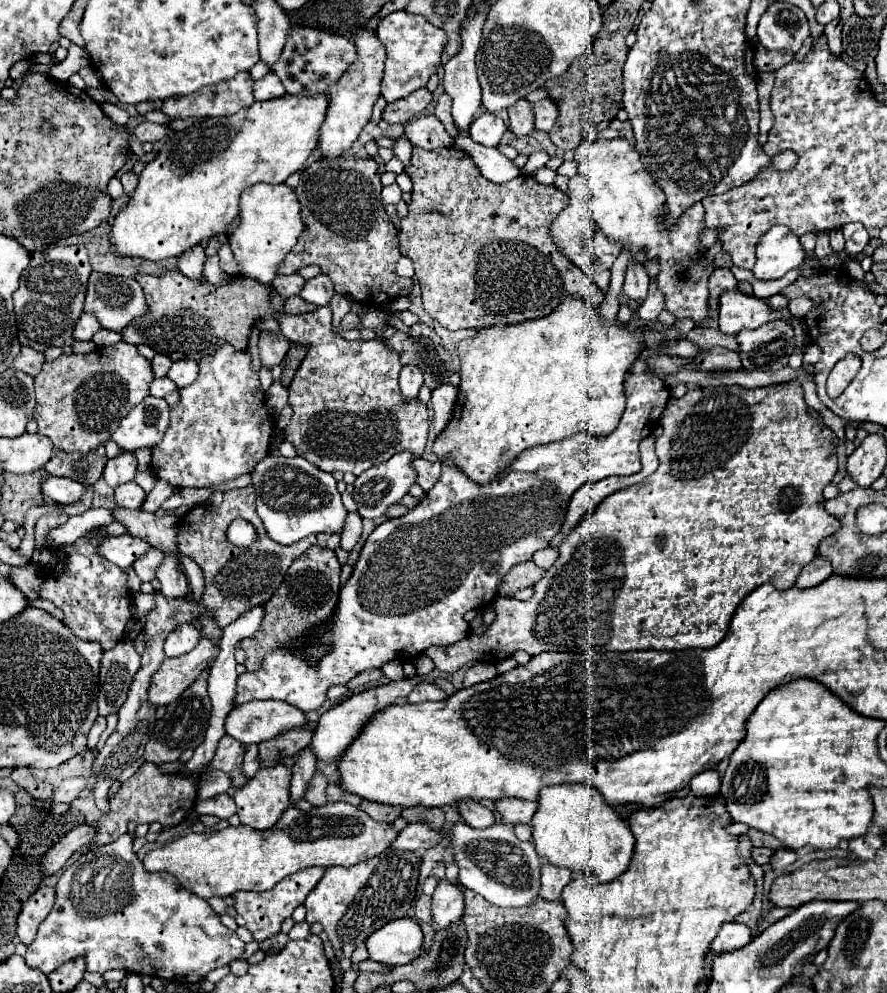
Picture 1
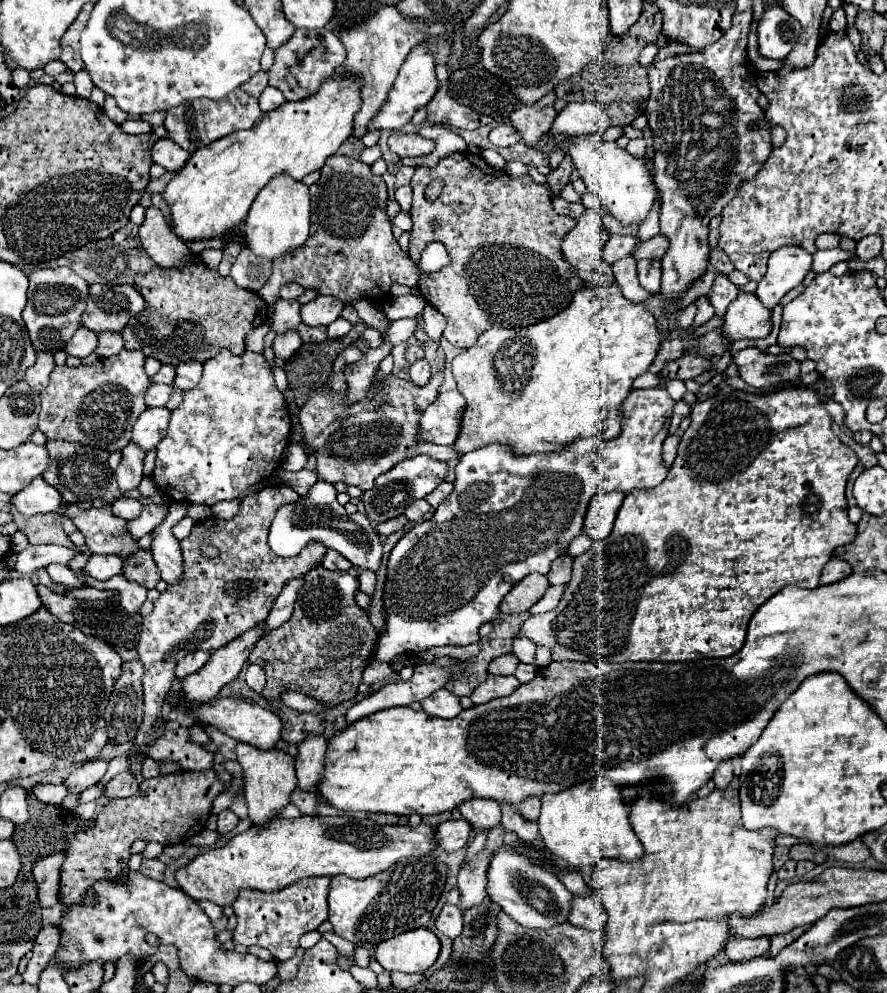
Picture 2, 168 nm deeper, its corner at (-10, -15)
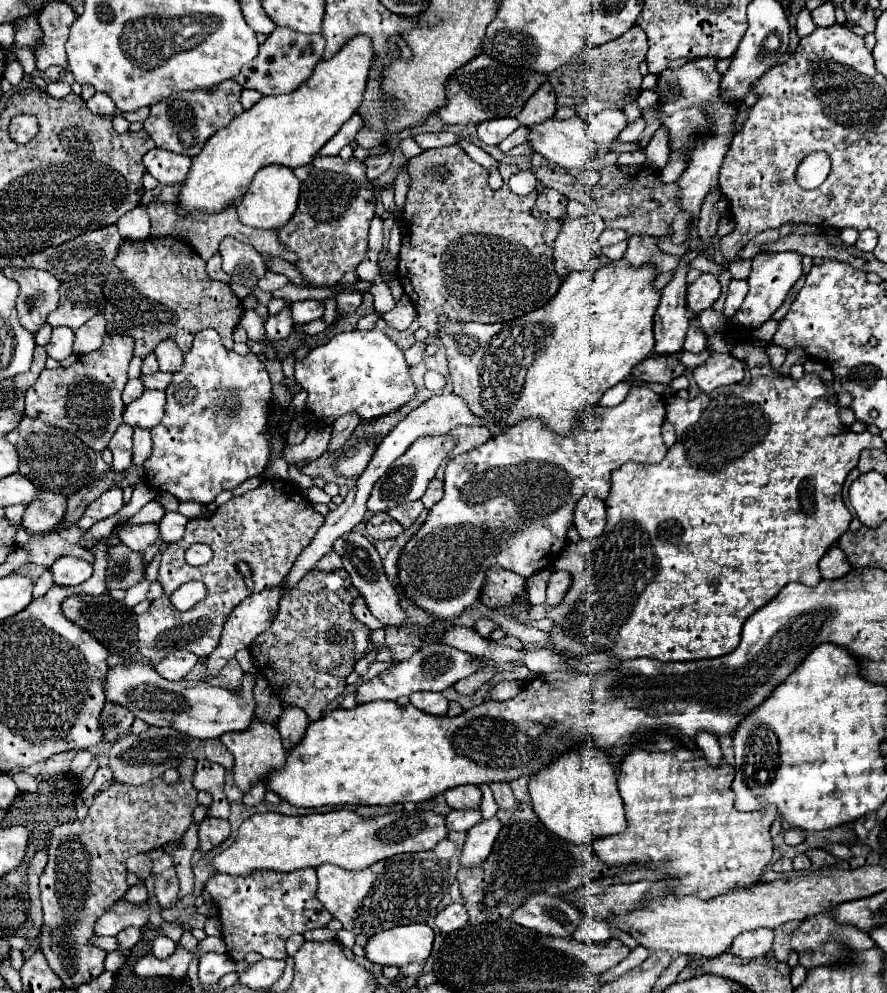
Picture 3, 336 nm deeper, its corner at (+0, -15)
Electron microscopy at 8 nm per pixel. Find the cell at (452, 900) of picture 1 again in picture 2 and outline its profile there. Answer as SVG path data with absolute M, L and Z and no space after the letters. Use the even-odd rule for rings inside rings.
M482 850L474 862L464 864L458 872L456 890L460 892L458 910L462 914L478 906L486 898L486 868L488 868L490 856L492 856L490 850Z

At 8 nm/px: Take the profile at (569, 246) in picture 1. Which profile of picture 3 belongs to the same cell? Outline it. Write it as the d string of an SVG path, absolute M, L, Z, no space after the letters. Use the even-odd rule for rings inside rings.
M582 216L582 218L566 218L562 224L562 230L554 242L554 270L558 272L560 278L564 278L568 272L572 270L580 270L580 272L594 272L600 268L600 258L598 254L592 250L592 244L598 242L600 232L604 230L604 222L594 216Z

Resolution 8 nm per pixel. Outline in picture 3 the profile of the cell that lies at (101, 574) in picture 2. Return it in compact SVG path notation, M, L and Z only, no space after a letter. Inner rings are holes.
M66 556L66 558L58 558L50 566L50 572L54 586L76 586L92 576L92 566L86 560Z

